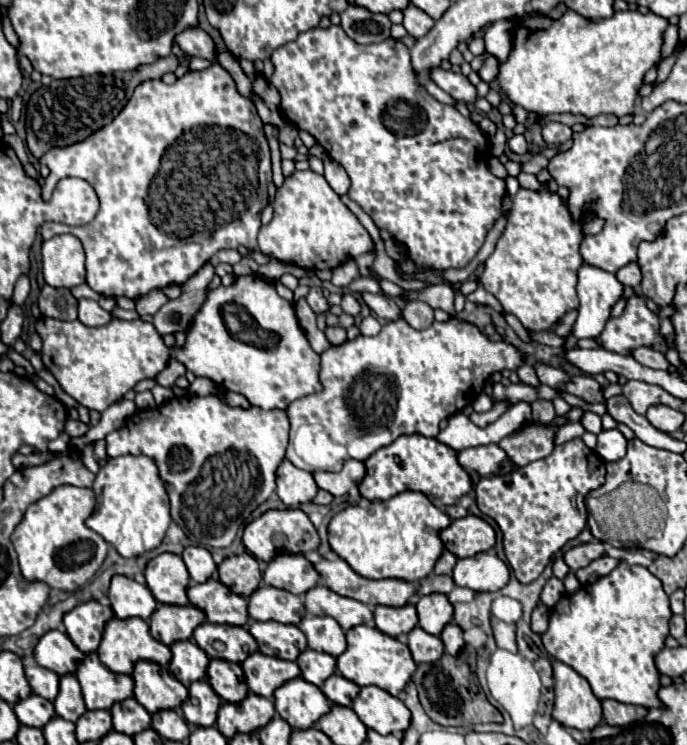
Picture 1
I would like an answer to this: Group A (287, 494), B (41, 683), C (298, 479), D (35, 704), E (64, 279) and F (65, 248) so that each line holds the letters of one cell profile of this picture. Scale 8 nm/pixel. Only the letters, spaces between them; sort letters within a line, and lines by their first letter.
A C
B
D
E F

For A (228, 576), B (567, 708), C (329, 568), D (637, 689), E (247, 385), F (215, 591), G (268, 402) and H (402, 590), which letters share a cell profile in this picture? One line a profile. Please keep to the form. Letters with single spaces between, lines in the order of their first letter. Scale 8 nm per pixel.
A
B
C H
D
E G
F

